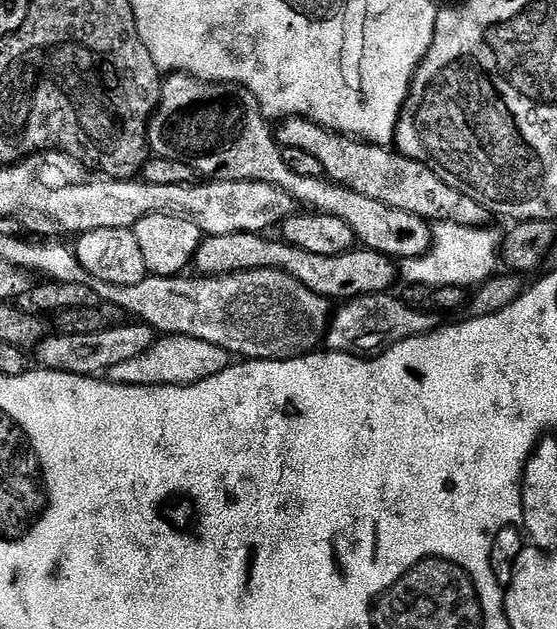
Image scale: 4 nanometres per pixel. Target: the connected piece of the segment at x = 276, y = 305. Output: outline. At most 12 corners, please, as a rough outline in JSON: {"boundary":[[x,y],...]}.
{"boundary":[[282,270],[105,284],[159,335],[246,360],[323,345],[331,299]]}

